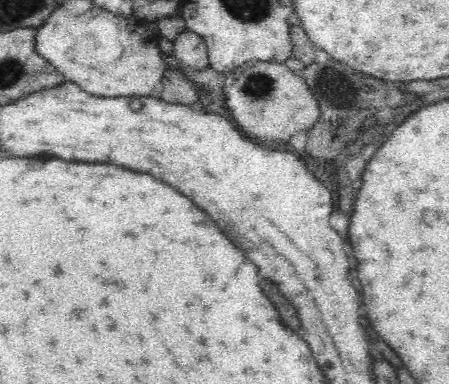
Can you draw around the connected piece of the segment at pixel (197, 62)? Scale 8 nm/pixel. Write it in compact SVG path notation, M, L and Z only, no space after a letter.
M186 28L175 37L173 44L174 56L185 66L193 69L208 67L207 47L199 34Z

